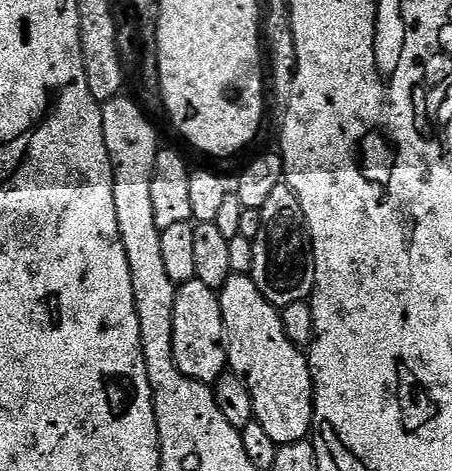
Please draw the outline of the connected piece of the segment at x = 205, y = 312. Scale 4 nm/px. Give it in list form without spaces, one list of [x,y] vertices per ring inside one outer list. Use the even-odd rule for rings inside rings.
[[[192,280],[180,285],[175,292],[175,307],[173,308],[173,356],[175,357],[175,369],[181,371],[186,378],[192,378],[198,382],[213,384],[228,369],[227,348],[223,332],[223,317],[221,316],[221,304],[218,293],[206,284]]]

